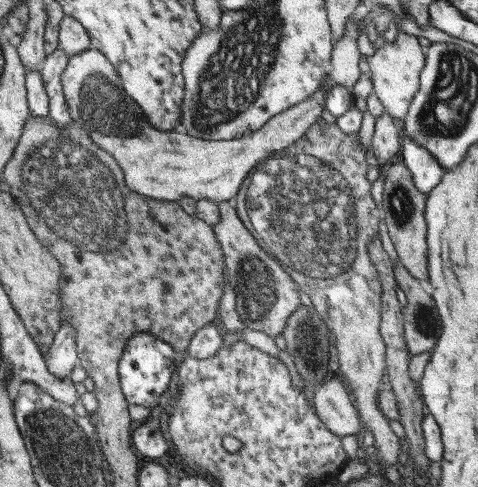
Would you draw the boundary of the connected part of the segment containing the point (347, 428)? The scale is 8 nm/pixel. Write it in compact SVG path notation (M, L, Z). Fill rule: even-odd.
M331 378L317 385L311 398L318 418L327 430L340 437L359 432L359 417L349 399L349 391L342 379Z

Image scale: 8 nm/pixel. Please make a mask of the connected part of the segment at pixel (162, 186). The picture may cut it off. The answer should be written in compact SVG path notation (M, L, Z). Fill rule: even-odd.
M348 19L341 38L337 40L333 38L333 56L331 56L329 69L325 74L325 83L321 83L323 87L318 87L311 97L307 97L289 110L274 116L263 128L247 133L238 139L228 141L207 140L191 136L181 129L175 132L161 132L161 130L153 128L153 124L149 122L143 108L123 88L123 82L121 82L121 76L119 76L117 68L111 64L111 60L107 58L106 54L95 48L70 56L69 64L63 73L65 98L67 98L72 118L90 134L91 138L105 152L109 152L121 164L125 178L127 178L127 186L131 190L162 201L180 201L185 196L191 196L197 201L213 200L213 202L219 204L233 198L241 190L246 177L253 172L260 161L269 159L273 152L283 151L285 148L293 146L295 141L302 138L310 130L311 124L317 122L317 118L321 118L325 94L335 84L348 90L355 84L360 75L357 62L361 58L361 54L357 51L358 32L355 28L354 23Z

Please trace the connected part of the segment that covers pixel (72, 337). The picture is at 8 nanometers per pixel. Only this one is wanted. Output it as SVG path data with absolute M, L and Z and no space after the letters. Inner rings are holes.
M63 323L56 334L51 350L47 352L46 364L50 372L67 380L73 368L80 365L79 351L77 350L77 329L71 323Z

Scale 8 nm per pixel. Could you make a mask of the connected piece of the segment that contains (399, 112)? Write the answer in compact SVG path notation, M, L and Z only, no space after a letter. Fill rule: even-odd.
M397 29L392 42L381 42L375 45L373 54L365 56L372 84L372 93L377 96L383 110L397 123L403 121L415 92L418 90L418 76L425 63L423 48L417 36L408 35Z

